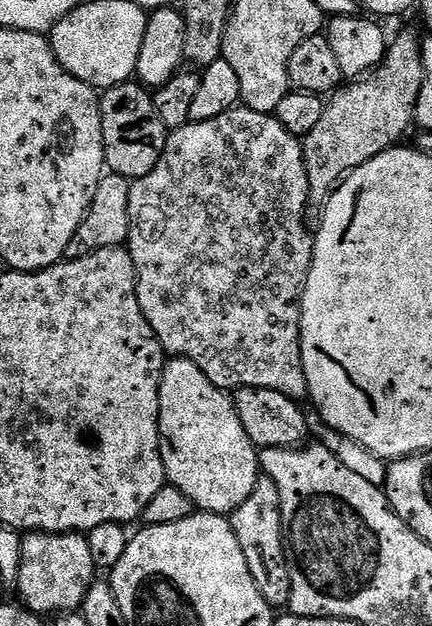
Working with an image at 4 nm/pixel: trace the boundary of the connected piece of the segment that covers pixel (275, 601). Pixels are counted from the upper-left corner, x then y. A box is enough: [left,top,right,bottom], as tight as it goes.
[229,476,293,607]

